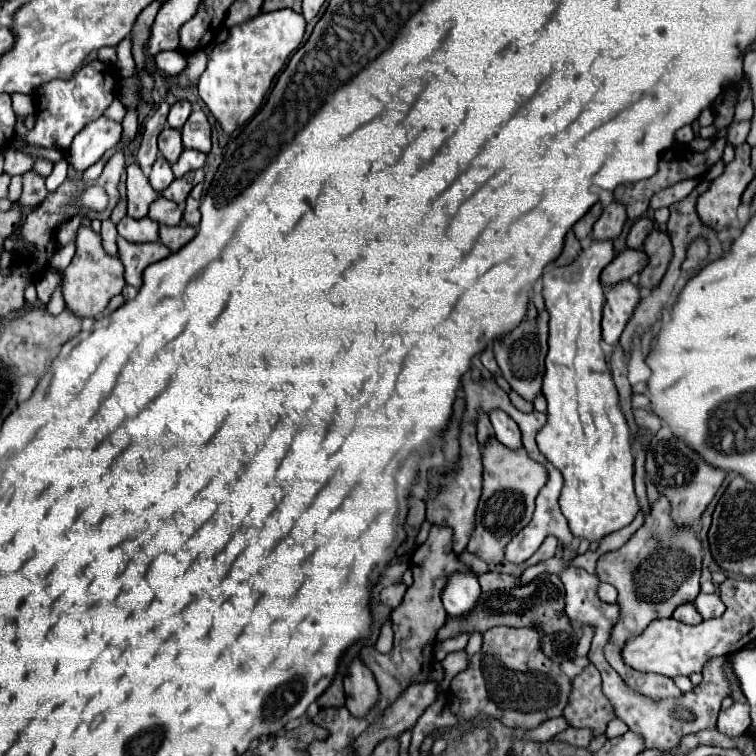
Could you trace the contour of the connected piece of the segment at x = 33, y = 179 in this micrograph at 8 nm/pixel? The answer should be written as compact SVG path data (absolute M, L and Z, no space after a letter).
M26 171L22 173L22 197L18 203L22 203L24 207L36 207L38 203L42 203L46 199L48 191L44 185L44 177L34 173L34 171Z

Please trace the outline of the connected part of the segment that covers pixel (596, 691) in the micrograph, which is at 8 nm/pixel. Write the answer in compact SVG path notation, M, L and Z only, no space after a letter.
M588 665L574 681L564 717L572 727L594 729L596 735L606 731L606 725L616 717L612 703L602 693L600 673L594 665Z

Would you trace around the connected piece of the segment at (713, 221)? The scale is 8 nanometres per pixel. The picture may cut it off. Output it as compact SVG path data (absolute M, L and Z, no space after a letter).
M744 143L736 147L736 157L724 167L724 173L716 177L710 189L698 197L696 211L700 219L716 231L734 227L740 197L752 177L754 169L750 167L750 145Z

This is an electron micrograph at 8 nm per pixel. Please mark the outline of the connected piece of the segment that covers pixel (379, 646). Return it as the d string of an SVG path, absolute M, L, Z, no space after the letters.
M385 622L381 628L375 648L381 653L388 653L393 646L393 635L391 622Z

